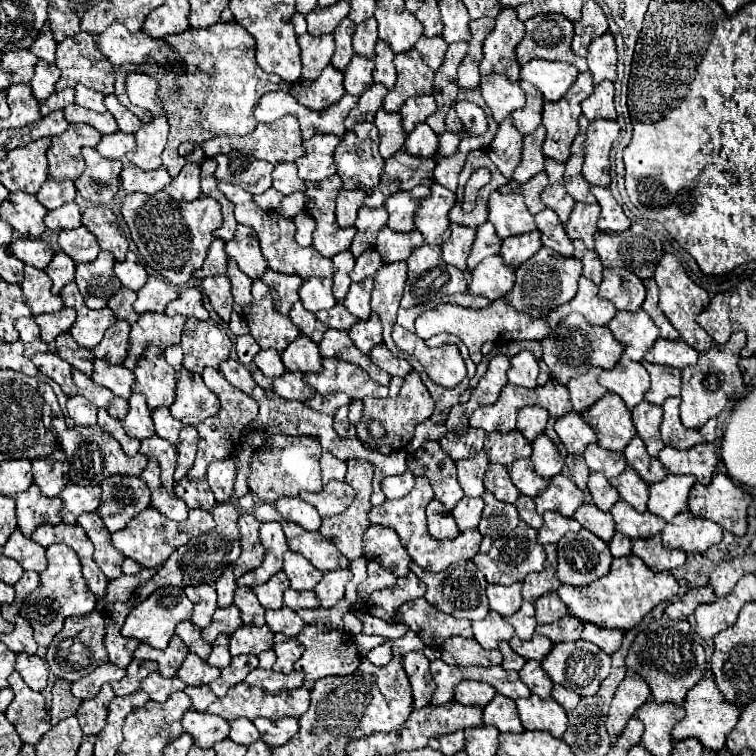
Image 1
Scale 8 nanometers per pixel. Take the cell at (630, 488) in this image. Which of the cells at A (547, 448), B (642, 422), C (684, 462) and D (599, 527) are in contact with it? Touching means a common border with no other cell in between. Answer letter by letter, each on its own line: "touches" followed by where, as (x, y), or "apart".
A: apart
B: apart
C: apart
D: apart

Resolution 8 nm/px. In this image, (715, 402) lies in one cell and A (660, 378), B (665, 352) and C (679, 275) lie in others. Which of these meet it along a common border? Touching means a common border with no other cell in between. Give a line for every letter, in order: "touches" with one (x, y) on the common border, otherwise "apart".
A: touches (680, 383)
B: touches (692, 364)
C: touches (707, 349)

